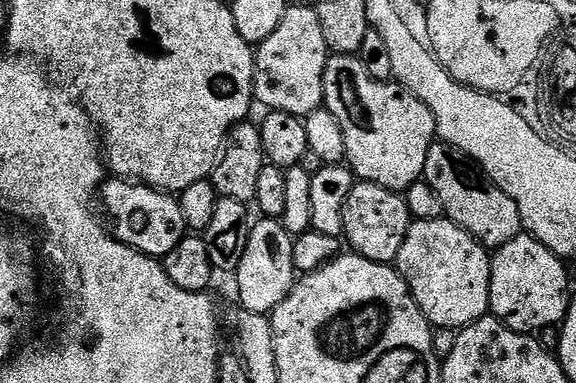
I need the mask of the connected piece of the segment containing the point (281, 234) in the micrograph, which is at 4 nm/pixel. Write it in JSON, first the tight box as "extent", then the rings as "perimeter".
{"extent":[235,217,295,315],"perimeter":[[[262,217],[252,223],[249,239],[235,272],[237,294],[244,309],[251,314],[268,315],[291,292],[295,281],[293,268],[293,238],[275,218]]]}

